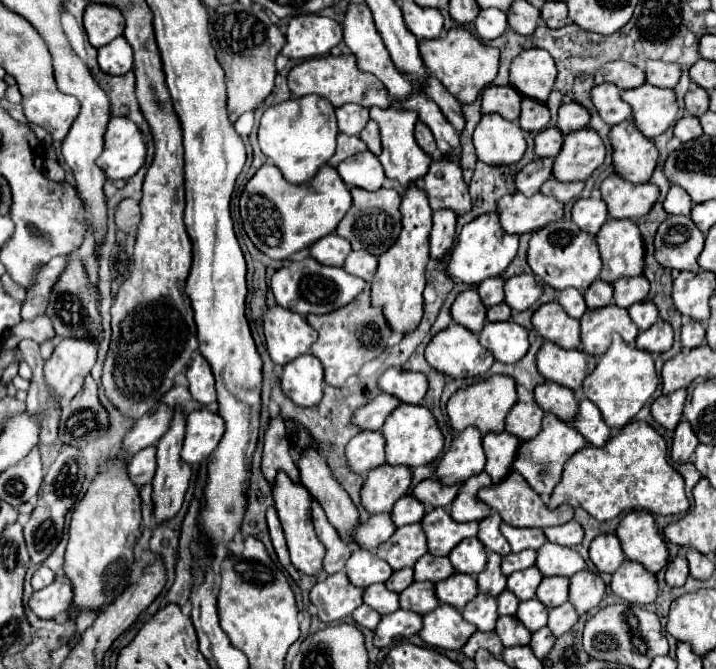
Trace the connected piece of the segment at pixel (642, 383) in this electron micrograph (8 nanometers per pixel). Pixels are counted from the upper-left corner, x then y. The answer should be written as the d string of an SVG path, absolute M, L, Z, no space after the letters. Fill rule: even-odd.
M613 334L613 342L609 350L599 358L597 368L583 382L583 392L585 392L585 398L597 404L607 426L621 428L627 422L631 422L633 416L643 408L643 404L653 396L653 392L657 390L657 384L659 380L657 380L651 354L625 344L619 334Z

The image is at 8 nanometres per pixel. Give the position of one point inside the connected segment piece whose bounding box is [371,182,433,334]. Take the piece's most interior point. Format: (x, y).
(399, 281)

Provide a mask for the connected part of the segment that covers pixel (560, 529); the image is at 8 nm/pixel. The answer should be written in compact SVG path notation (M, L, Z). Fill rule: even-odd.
M571 520L571 522L561 524L561 526L545 528L545 536L547 536L549 542L573 548L573 546L581 544L581 540L583 540L583 528L575 520Z

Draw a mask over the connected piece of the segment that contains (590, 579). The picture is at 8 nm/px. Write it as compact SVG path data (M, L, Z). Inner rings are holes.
M581 570L571 578L569 602L575 606L577 614L585 614L593 606L597 606L603 594L605 594L605 584L597 574L589 570Z

